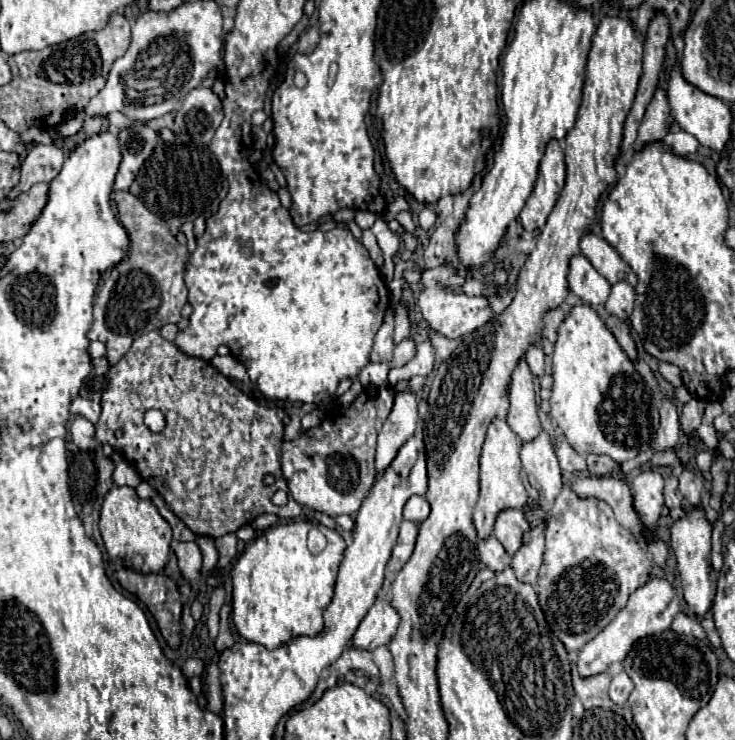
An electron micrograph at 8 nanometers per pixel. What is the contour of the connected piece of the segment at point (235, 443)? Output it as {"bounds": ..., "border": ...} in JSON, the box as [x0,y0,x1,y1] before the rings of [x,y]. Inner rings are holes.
{"bounds":[95,331,303,537],"border":[[[151,331],[139,339],[133,341],[129,353],[115,365],[109,369],[109,385],[107,389],[103,391],[103,397],[101,397],[101,419],[99,423],[95,425],[95,437],[101,441],[101,443],[109,443],[113,449],[121,451],[123,457],[137,469],[137,473],[141,475],[141,479],[145,479],[151,487],[157,489],[157,493],[165,499],[165,503],[171,507],[171,511],[195,533],[195,535],[207,535],[207,537],[221,537],[221,535],[227,535],[227,533],[235,533],[241,525],[249,525],[255,517],[263,515],[263,513],[273,513],[277,517],[283,517],[283,519],[295,519],[303,513],[303,507],[293,501],[293,497],[289,495],[289,503],[283,505],[283,507],[277,507],[271,503],[271,495],[275,491],[285,491],[287,493],[287,485],[281,477],[281,469],[279,469],[279,453],[281,453],[281,443],[283,443],[283,411],[279,407],[269,407],[269,405],[261,405],[257,403],[255,399],[251,399],[249,395],[245,395],[243,391],[239,391],[227,377],[223,377],[209,361],[203,361],[203,359],[197,359],[197,357],[187,357],[183,351],[179,351],[173,343],[165,341],[159,331]],[[147,409],[159,409],[163,415],[165,415],[165,421],[167,421],[167,427],[161,431],[161,433],[151,433],[145,425],[143,425],[143,413]],[[265,475],[275,475],[277,483],[275,487],[267,487],[263,483]]]}

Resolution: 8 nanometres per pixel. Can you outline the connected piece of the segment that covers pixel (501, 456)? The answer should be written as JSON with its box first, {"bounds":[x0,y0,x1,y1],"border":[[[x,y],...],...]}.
{"bounds":[473,419,529,539],"border":[[[495,419],[489,425],[489,433],[483,445],[481,453],[481,495],[473,513],[473,523],[477,529],[479,539],[487,539],[493,535],[493,525],[499,517],[501,511],[505,509],[523,509],[529,501],[529,495],[521,483],[521,461],[519,461],[519,449],[521,445],[517,443],[519,439],[515,433],[511,433],[509,425],[501,419]]]}

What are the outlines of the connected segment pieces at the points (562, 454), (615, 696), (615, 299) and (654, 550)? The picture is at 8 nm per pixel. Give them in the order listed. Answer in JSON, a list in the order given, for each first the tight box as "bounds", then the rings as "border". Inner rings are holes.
[{"bounds":[555,441,585,473],"border":[[[561,441],[559,447],[555,449],[555,453],[557,453],[561,469],[571,471],[571,473],[573,471],[585,471],[585,457],[579,455],[579,453],[575,453],[567,441]]]},{"bounds":[609,671,633,705],"border":[[[621,671],[621,673],[615,675],[613,681],[611,681],[609,697],[611,697],[613,703],[625,705],[625,703],[627,703],[627,697],[629,697],[629,693],[631,693],[631,689],[633,689],[633,681],[627,677],[627,673]]]},{"bounds":[605,281,635,323],"border":[[[619,281],[611,289],[611,295],[609,295],[607,303],[605,303],[605,311],[627,323],[629,315],[633,311],[633,301],[635,301],[635,289],[629,283]]]},{"bounds":[647,539,667,567],"border":[[[655,539],[655,541],[647,547],[647,551],[653,555],[655,565],[659,565],[659,567],[663,567],[663,565],[665,565],[665,559],[667,559],[667,545],[665,545],[663,541]]]}]

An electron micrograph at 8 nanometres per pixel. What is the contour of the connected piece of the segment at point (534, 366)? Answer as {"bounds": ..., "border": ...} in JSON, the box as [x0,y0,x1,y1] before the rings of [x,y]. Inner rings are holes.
{"bounds":[525,345,545,377],"border":[[[541,345],[529,347],[527,353],[525,353],[525,361],[527,361],[527,365],[529,365],[529,369],[535,377],[543,377],[543,371],[545,371],[545,361],[543,359],[545,359],[545,355],[543,355]]]}

